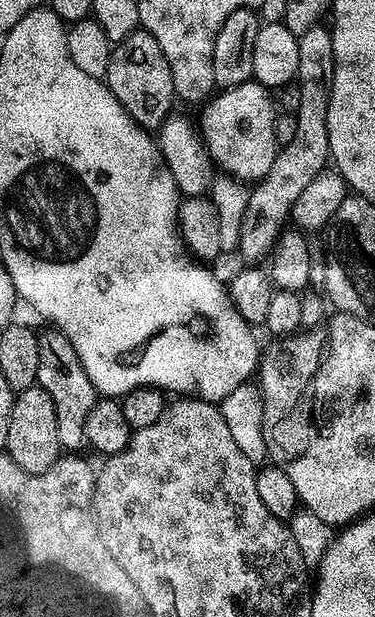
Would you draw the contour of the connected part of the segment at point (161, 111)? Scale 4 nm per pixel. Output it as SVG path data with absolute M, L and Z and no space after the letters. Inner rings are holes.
M142 28L134 30L124 42L114 43L105 81L113 96L117 96L121 108L125 108L131 119L148 132L158 131L172 113L171 102L176 101L176 96L169 60L165 60L161 44Z

